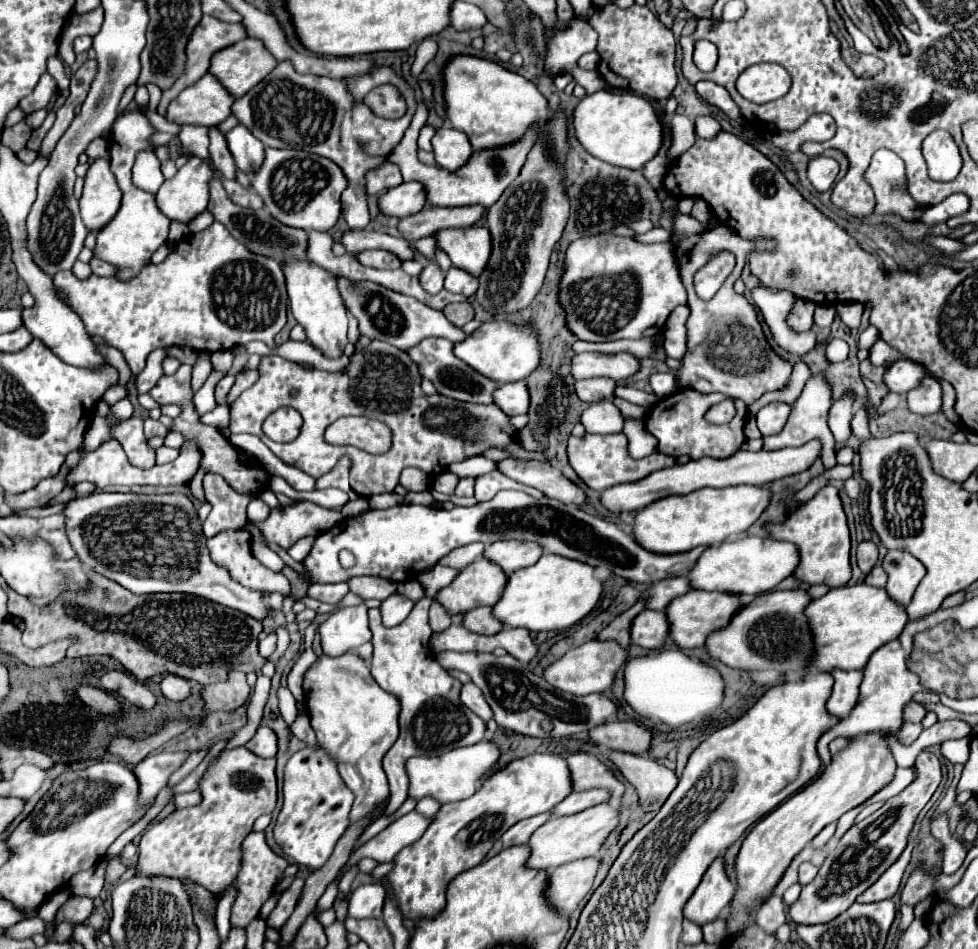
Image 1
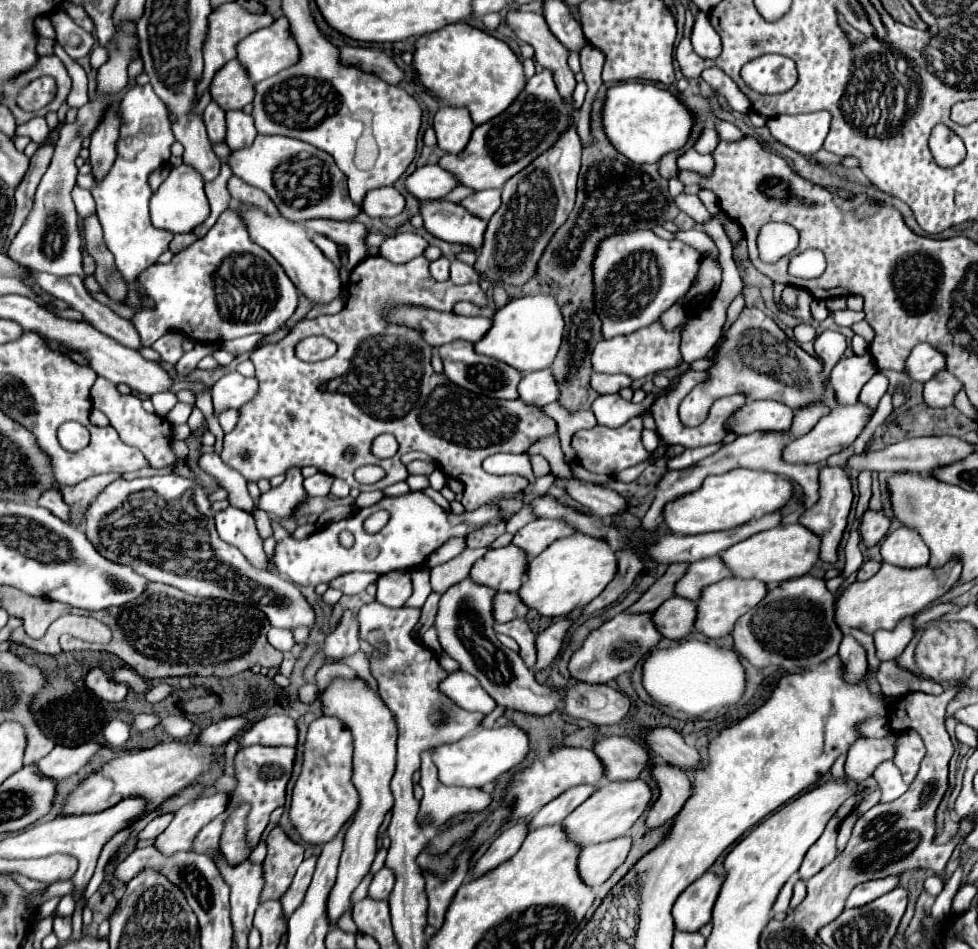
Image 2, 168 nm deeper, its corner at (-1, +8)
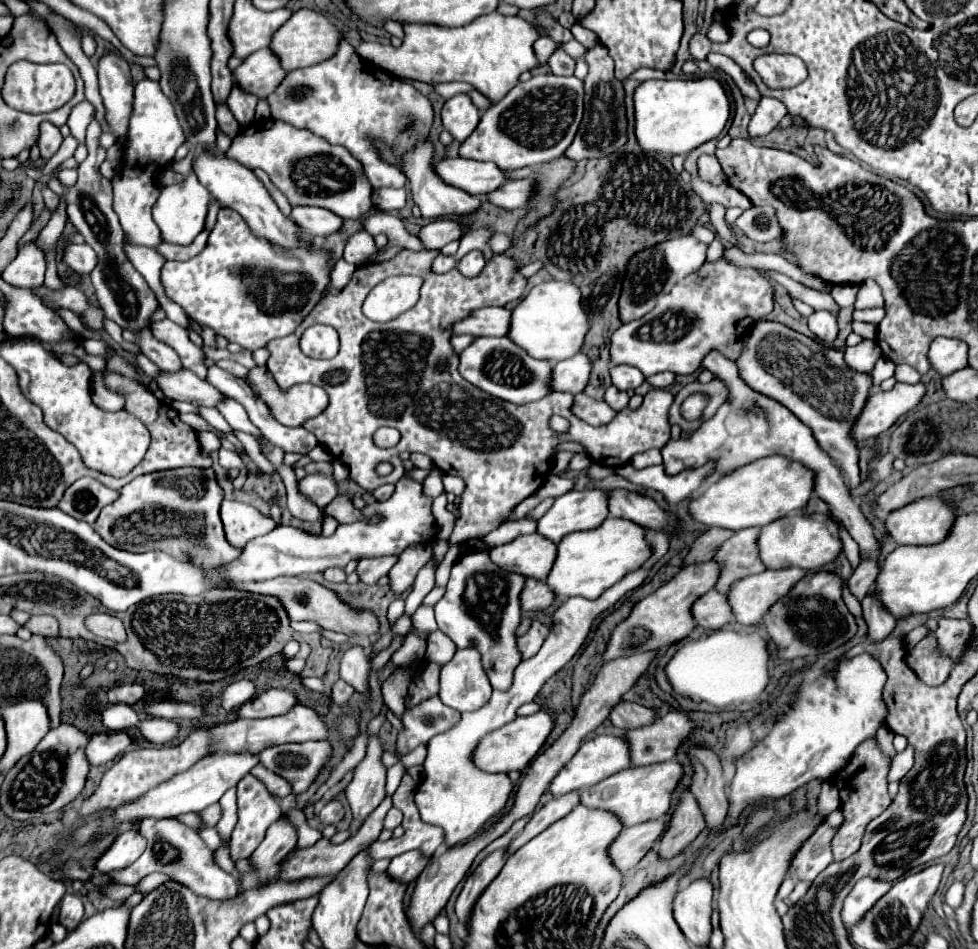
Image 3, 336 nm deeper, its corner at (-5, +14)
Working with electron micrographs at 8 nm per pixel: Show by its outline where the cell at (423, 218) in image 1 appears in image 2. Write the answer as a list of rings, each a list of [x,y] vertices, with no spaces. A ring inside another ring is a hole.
[[[487,189],[487,191],[477,191],[471,197],[463,199],[461,205],[471,211],[473,215],[481,217],[481,219],[491,219],[491,215],[499,209],[499,189]]]

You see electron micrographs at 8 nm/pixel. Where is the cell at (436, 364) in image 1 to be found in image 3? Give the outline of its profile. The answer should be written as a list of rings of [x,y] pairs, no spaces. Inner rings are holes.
[[[477,337],[459,353],[459,373],[481,391],[511,403],[531,403],[539,397],[545,397],[545,393],[551,393],[547,389],[551,363],[529,357],[507,337]]]

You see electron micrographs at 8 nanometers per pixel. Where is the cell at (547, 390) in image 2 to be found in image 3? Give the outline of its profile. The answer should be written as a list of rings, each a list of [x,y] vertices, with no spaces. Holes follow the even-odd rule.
[[[577,353],[571,359],[559,361],[553,365],[551,377],[549,377],[549,387],[553,391],[567,391],[567,393],[581,393],[583,387],[587,385],[587,377],[591,371],[591,363],[587,357]]]

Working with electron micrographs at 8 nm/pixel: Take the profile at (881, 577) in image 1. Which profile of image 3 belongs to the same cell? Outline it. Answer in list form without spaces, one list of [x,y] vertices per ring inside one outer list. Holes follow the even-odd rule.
[[[865,559],[865,561],[861,561],[861,565],[855,569],[855,573],[851,575],[851,579],[849,579],[849,589],[851,589],[851,593],[861,601],[865,595],[867,595],[867,591],[871,589],[871,585],[873,585],[873,581],[875,581],[875,577],[877,577],[877,573],[879,573],[879,561],[875,561],[875,559]]]

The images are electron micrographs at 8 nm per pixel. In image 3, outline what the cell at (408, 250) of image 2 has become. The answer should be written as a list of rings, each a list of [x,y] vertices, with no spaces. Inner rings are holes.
[[[437,219],[437,221],[421,227],[421,231],[419,231],[417,237],[421,239],[421,243],[423,243],[425,249],[441,249],[449,241],[461,239],[461,233],[463,233],[463,229],[455,221]]]

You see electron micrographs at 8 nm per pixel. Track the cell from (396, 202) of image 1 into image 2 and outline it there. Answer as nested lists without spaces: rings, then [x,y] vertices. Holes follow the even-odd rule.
[[[425,165],[419,167],[413,175],[405,179],[407,191],[421,201],[427,199],[441,199],[451,193],[459,183],[455,183],[455,175],[443,171],[439,165]]]

